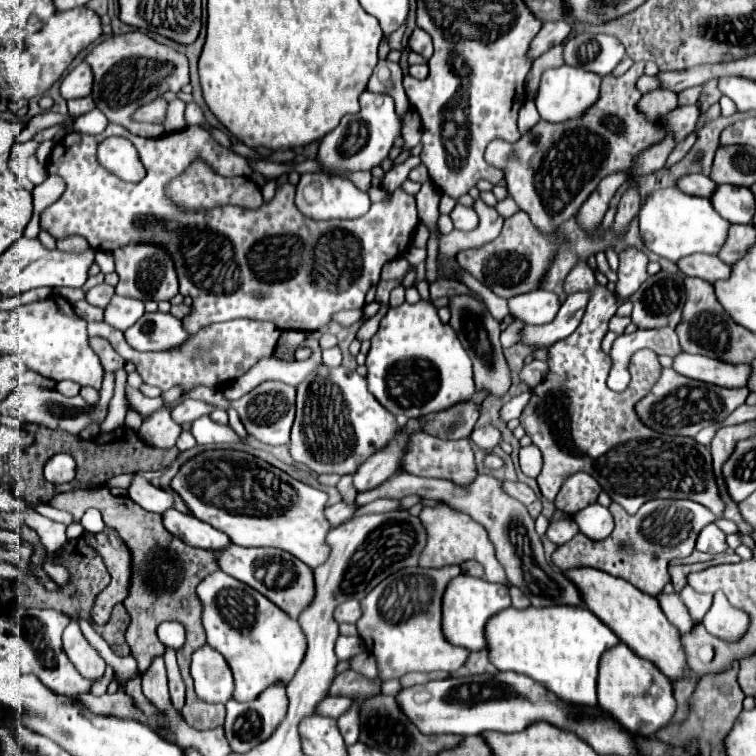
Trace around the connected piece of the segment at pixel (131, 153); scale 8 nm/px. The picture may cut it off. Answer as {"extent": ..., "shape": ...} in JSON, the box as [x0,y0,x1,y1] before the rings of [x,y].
{"extent":[98,137,146,181],"shape":[[[108,137],[98,145],[98,163],[108,167],[110,173],[124,181],[137,179],[137,175],[146,173],[144,165],[140,163],[136,147],[122,137]]]}

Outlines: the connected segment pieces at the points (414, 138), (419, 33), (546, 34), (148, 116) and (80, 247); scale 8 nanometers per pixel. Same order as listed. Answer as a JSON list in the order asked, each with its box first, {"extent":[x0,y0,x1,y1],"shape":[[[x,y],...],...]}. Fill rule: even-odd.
[{"extent":[402,111,422,151],"shape":[[[408,111],[402,119],[402,139],[404,139],[402,151],[408,151],[408,149],[416,147],[420,143],[420,135],[422,135],[420,117],[418,117],[418,113]]]},{"extent":[408,29,432,59],"shape":[[[414,29],[414,33],[412,33],[412,37],[410,37],[408,43],[410,43],[410,49],[416,51],[416,53],[420,53],[424,59],[432,57],[432,39],[430,39],[430,35],[426,31]]]},{"extent":[530,21,570,59],"shape":[[[558,21],[558,23],[544,23],[540,33],[534,37],[532,45],[530,45],[530,57],[536,59],[538,55],[546,53],[550,47],[562,43],[566,37],[570,35],[570,25],[566,21]]]},{"extent":[134,99,168,123],"shape":[[[158,99],[156,103],[140,107],[140,111],[134,115],[134,119],[150,121],[150,123],[164,123],[166,109],[168,109],[168,101],[166,99]]]},{"extent":[56,235,88,251],"shape":[[[70,235],[66,239],[58,239],[56,247],[60,251],[84,251],[84,249],[88,249],[88,243],[80,235]]]}]

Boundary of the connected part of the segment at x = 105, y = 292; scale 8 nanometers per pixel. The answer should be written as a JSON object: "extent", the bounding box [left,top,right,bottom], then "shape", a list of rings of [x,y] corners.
{"extent":[86,283,114,307],"shape":[[[100,283],[96,287],[92,287],[88,293],[86,293],[86,301],[94,307],[106,307],[110,303],[110,299],[114,297],[114,287],[108,285],[108,283]]]}

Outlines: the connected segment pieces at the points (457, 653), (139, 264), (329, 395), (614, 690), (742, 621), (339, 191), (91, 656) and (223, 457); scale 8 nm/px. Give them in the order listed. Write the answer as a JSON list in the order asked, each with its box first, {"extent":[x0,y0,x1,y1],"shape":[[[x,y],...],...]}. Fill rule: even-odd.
[{"extent":[356,565,470,679],"shape":[[[446,565],[440,569],[434,567],[406,567],[396,571],[394,575],[386,577],[382,583],[378,583],[362,601],[362,617],[358,619],[356,627],[360,631],[360,637],[366,645],[366,649],[378,659],[380,665],[380,679],[400,679],[402,675],[410,671],[446,671],[454,673],[458,671],[470,657],[470,651],[464,647],[456,647],[446,641],[442,633],[442,597],[446,591],[446,585],[460,575],[458,565]]]},{"extent":[114,245,178,301],"shape":[[[130,245],[130,247],[120,247],[114,253],[116,269],[118,269],[118,287],[116,293],[120,297],[132,297],[140,301],[170,301],[174,295],[178,295],[178,279],[176,271],[172,265],[172,259],[162,251],[160,247],[150,247],[150,245]]]},{"extent":[290,363,400,475],"shape":[[[320,363],[298,387],[296,387],[296,421],[292,425],[292,439],[290,439],[290,455],[296,463],[310,467],[312,471],[320,473],[338,473],[348,475],[354,473],[364,459],[368,459],[374,451],[384,447],[390,439],[396,437],[400,427],[390,411],[386,411],[376,397],[368,391],[366,377],[358,375],[356,371],[338,365],[328,367]]]},{"extent":[598,643,676,737],"shape":[[[624,643],[614,651],[604,653],[598,675],[598,705],[604,707],[622,727],[642,737],[654,737],[656,731],[666,727],[676,711],[674,687],[650,661],[634,655]]]},{"extent":[702,593,748,641],"shape":[[[716,593],[714,603],[704,616],[702,625],[708,633],[712,633],[720,639],[736,641],[748,629],[748,615],[744,611],[732,607],[722,593]]]},{"extent":[296,173,370,219],"shape":[[[304,173],[300,177],[298,189],[296,189],[296,207],[310,219],[354,219],[354,217],[360,217],[368,211],[370,197],[344,177],[330,177],[328,173]]]},{"extent":[62,619,104,679],"shape":[[[74,619],[66,627],[66,631],[62,635],[62,641],[64,641],[66,655],[70,657],[70,661],[80,671],[82,677],[100,679],[104,675],[104,659],[88,643],[88,639],[84,637],[84,633],[80,631],[80,627],[78,627],[78,623]]]},{"extent":[170,451,332,569],"shape":[[[204,451],[196,459],[190,459],[182,465],[178,475],[172,479],[170,487],[186,501],[192,515],[198,519],[210,523],[212,527],[224,531],[234,545],[240,547],[278,547],[300,561],[304,561],[308,567],[316,569],[328,559],[330,545],[326,543],[326,535],[332,529],[330,521],[324,515],[328,493],[314,489],[288,473],[284,473],[278,467],[272,467],[270,463],[244,453],[244,451]]]}]

